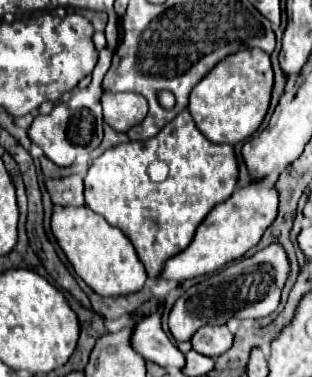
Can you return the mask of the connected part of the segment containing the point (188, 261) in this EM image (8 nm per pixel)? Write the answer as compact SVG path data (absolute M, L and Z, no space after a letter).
M252 181L248 187L236 189L226 203L216 205L208 213L208 217L196 229L192 243L164 263L158 279L172 279L180 283L186 279L214 273L226 263L244 257L244 253L260 241L262 233L276 219L276 215L278 215L278 193L274 189L274 183Z

